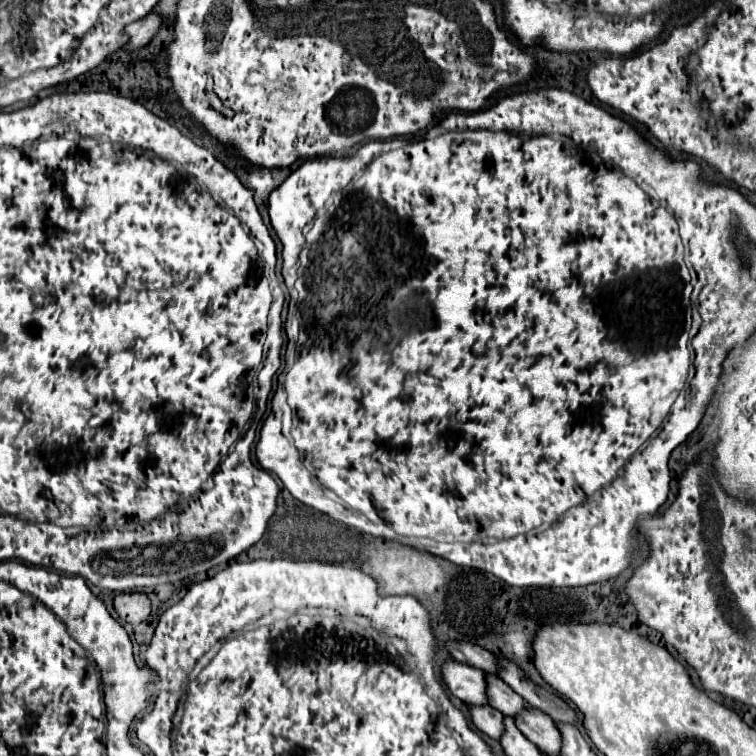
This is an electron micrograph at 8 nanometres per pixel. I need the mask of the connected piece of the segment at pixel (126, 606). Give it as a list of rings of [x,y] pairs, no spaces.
[[[120,593],[114,597],[114,611],[126,623],[142,623],[150,615],[150,599],[144,593]]]

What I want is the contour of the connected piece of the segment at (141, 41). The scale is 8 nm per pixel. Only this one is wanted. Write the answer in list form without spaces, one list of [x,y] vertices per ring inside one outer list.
[[[154,9],[146,17],[142,17],[140,21],[128,25],[126,35],[130,37],[130,41],[126,43],[126,49],[138,49],[138,47],[148,45],[150,39],[158,33],[160,25],[162,25],[162,15],[158,11],[154,11]]]

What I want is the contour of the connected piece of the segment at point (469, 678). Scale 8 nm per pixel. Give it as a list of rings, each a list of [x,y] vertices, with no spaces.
[[[450,659],[440,667],[440,673],[442,673],[442,681],[450,689],[450,693],[454,697],[458,697],[460,701],[472,703],[472,705],[488,703],[488,699],[484,695],[486,681],[484,681],[484,673],[480,673],[480,669]]]

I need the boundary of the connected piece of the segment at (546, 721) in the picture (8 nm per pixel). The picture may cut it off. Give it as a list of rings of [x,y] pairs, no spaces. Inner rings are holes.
[[[528,705],[528,713],[520,713],[516,719],[516,727],[540,749],[544,755],[560,755],[560,733],[550,717],[544,711],[532,709]]]

